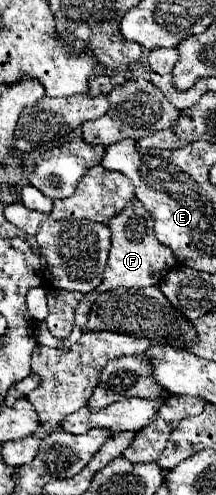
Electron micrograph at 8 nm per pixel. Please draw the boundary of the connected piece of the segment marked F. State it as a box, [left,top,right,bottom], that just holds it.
[99,200,177,292]

